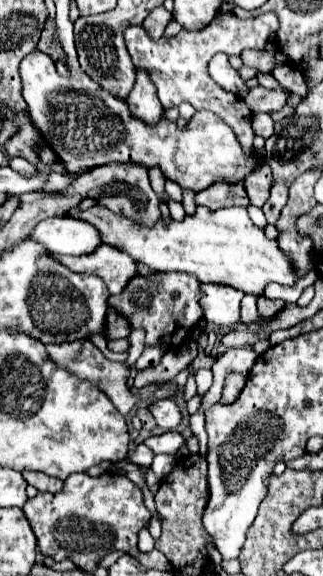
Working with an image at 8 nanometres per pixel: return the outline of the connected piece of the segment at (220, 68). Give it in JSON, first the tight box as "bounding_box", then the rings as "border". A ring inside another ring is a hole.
{"bounding_box":[210,53,248,99],"border":[[[218,53],[218,55],[212,57],[212,61],[210,61],[210,77],[212,77],[216,83],[220,83],[224,89],[240,95],[240,99],[246,97],[246,93],[248,93],[246,83],[244,83],[244,81],[240,79],[240,75],[232,69],[232,65],[228,63],[228,57],[226,57],[224,53]]]}

